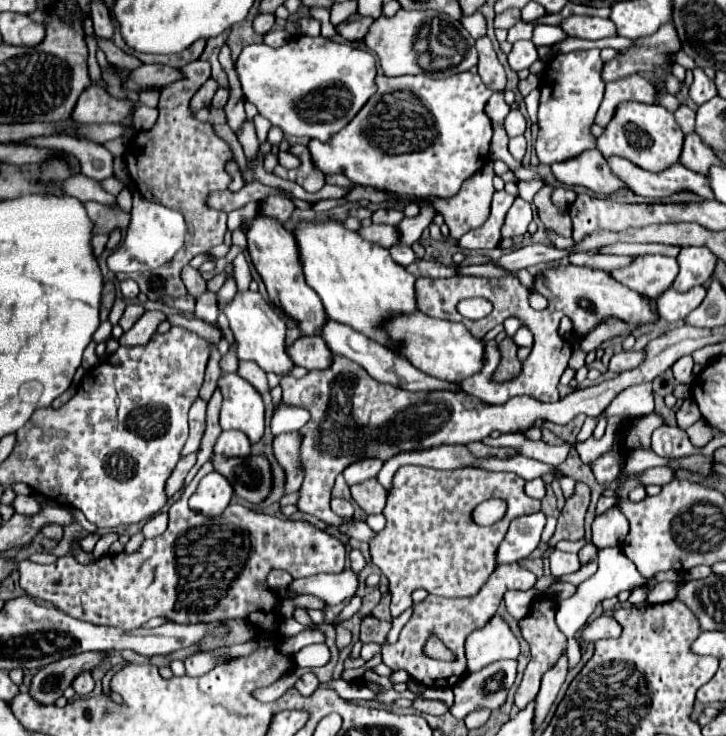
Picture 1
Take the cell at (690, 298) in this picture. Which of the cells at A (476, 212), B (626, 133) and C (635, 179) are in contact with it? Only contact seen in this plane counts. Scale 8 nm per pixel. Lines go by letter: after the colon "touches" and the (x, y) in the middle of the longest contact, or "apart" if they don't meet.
A: apart
B: apart
C: apart

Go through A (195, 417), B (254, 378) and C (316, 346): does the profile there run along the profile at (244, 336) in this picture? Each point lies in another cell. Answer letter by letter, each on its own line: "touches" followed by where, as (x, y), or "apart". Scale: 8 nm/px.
A: apart
B: touches (256, 364)
C: touches (289, 355)

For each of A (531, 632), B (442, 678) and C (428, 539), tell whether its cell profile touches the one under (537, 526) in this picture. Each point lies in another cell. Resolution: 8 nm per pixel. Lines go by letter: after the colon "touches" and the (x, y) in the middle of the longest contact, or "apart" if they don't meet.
A: apart
B: touches (507, 563)
C: touches (507, 530)

